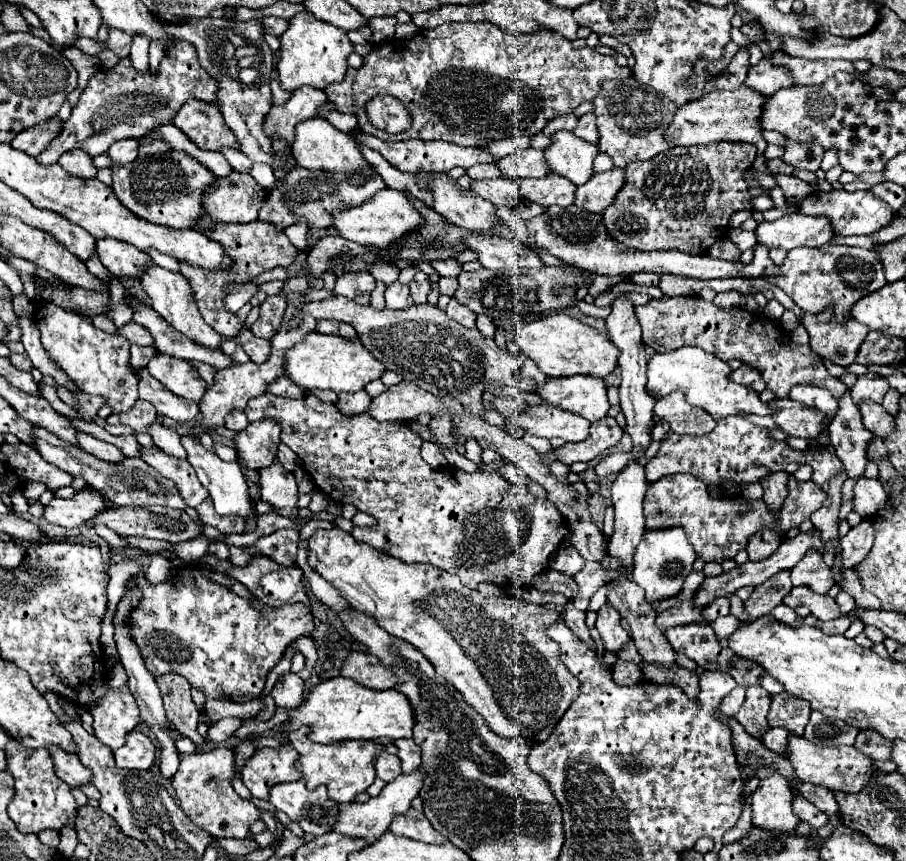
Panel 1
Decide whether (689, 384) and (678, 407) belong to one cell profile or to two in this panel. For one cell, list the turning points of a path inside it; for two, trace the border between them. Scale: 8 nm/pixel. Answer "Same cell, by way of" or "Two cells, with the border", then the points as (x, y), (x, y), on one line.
Two cells, with the border (660, 398), (668, 396), (672, 392), (680, 391), (685, 394), (686, 400), (690, 404), (706, 410), (717, 421)

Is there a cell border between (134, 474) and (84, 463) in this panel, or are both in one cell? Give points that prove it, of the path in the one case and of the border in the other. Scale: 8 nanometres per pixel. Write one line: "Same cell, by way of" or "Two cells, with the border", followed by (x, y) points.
Same cell, by way of (94, 464)

